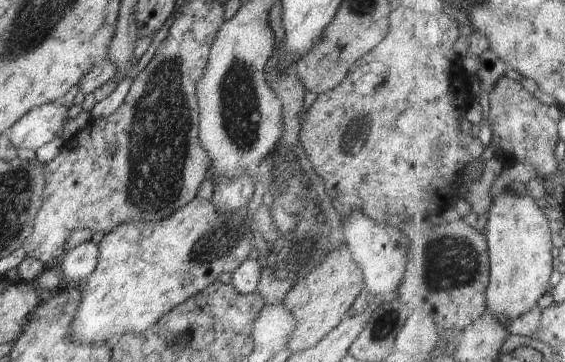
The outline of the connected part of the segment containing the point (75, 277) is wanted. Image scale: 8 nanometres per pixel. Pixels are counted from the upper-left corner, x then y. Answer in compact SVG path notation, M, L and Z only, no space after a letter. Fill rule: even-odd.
M92 241L81 243L72 249L65 250L58 261L58 269L62 273L67 287L83 284L98 265L98 245Z

